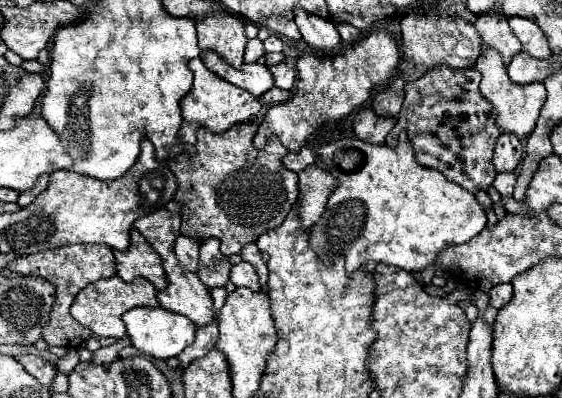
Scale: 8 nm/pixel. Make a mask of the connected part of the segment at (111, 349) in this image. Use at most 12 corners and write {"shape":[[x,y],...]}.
{"shape":[[122,338],[94,352],[92,364],[110,364],[130,344]]}

